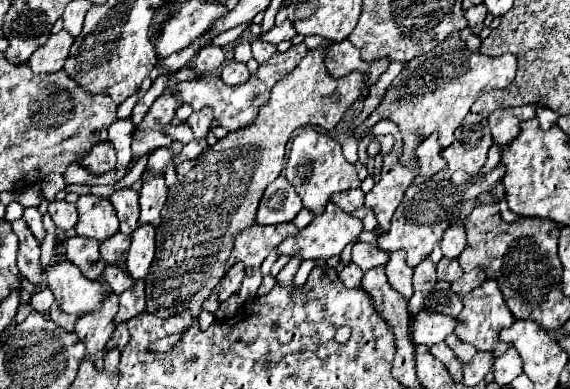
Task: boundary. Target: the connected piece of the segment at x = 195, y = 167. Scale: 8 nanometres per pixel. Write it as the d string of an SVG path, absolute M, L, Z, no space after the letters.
M313 48L307 56L299 62L299 66L279 80L273 90L269 104L259 110L259 116L253 124L229 132L225 138L217 140L217 144L207 146L197 158L185 160L177 164L177 182L169 188L167 204L161 212L161 224L157 226L157 250L151 272L145 280L145 294L147 294L147 312L169 318L185 308L197 318L201 312L203 300L213 292L219 280L225 274L225 262L231 256L235 236L253 226L259 200L265 188L281 174L283 158L285 158L285 144L293 130L301 126L321 126L325 130L333 130L345 110L363 94L367 84L365 72L351 72L343 78L333 78L325 68L327 48Z

